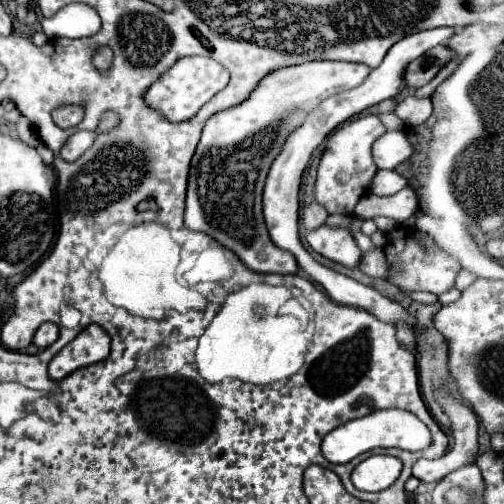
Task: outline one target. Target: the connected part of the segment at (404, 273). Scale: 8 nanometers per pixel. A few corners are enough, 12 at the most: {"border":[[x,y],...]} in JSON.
{"border":[[407,228],[387,234],[389,282],[433,294],[453,288],[459,260],[427,254]]}

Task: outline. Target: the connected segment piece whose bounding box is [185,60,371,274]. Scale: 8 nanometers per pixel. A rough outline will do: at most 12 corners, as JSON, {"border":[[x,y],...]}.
{"border":[[281,68],[213,114],[185,226],[255,272],[295,274],[259,212],[289,132],[371,68]]}

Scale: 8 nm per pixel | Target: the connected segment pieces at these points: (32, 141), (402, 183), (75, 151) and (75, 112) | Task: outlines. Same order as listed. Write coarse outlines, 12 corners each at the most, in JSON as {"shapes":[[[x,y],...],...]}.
{"shapes":[[[21,116],[18,138],[29,146],[39,144],[39,136],[29,120]],[[379,170],[369,186],[375,196],[391,196],[407,186],[395,170]],[[76,132],[60,157],[75,161],[93,144],[96,132]],[[81,106],[52,112],[59,128],[73,128],[83,118]]]}

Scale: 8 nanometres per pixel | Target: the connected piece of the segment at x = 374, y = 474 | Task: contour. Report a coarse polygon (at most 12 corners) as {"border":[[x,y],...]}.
{"border":[[369,456],[351,474],[357,490],[379,492],[402,469],[393,456]]}

